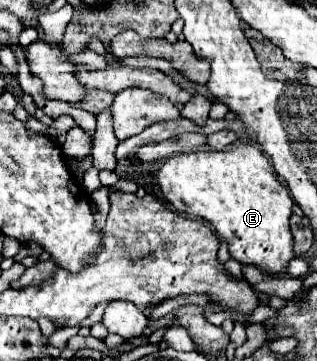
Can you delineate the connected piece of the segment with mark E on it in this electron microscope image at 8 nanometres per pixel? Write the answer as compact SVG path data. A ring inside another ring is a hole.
M238 141L238 147L228 151L172 155L162 163L156 181L176 211L208 221L228 243L236 261L256 265L266 273L286 273L286 263L294 257L288 227L294 201L254 143Z

